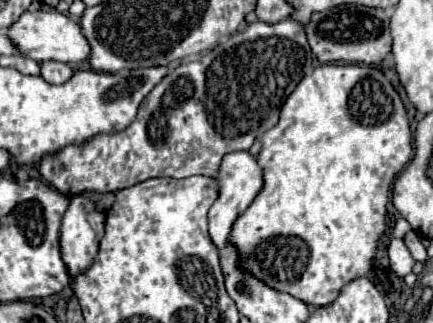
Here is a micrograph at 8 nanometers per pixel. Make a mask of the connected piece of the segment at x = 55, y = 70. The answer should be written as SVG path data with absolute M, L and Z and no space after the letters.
M42 62L42 78L50 84L62 84L72 74L72 68L68 68L64 62Z

